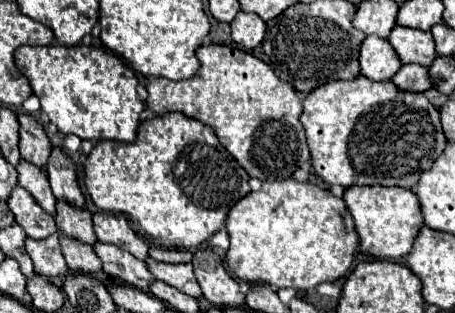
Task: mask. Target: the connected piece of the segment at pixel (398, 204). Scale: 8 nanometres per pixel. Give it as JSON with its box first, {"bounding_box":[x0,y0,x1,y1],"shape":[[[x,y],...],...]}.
{"bounding_box":[344,185,424,259],"shape":[[[352,185],[344,193],[344,201],[354,217],[362,251],[378,259],[400,259],[410,253],[412,243],[424,225],[424,217],[420,213],[420,201],[414,191],[402,187]]]}

